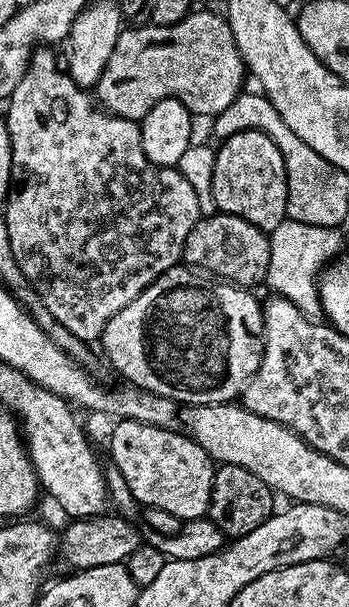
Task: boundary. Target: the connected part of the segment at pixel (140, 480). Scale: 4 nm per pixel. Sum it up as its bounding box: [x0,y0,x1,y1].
[108,420,216,522]

